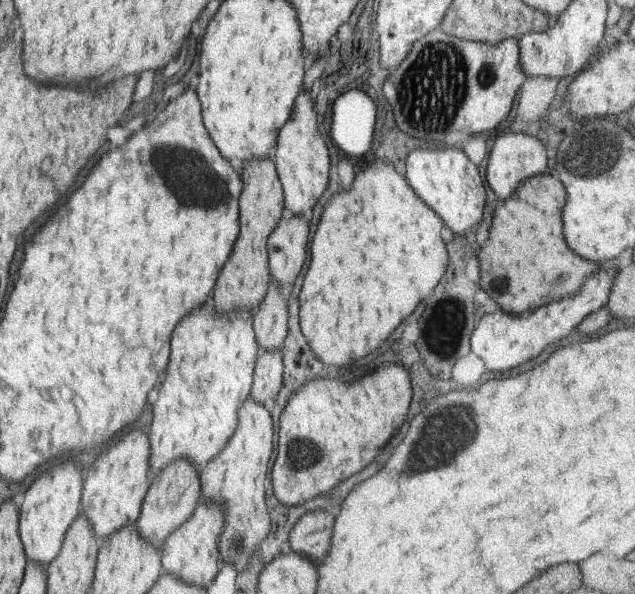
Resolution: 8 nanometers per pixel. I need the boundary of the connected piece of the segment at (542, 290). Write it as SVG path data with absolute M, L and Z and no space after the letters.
M551 175L527 178L511 197L496 207L487 245L481 249L483 285L487 295L510 313L529 313L579 292L599 262L575 255L563 235L563 207L567 192L563 182Z

